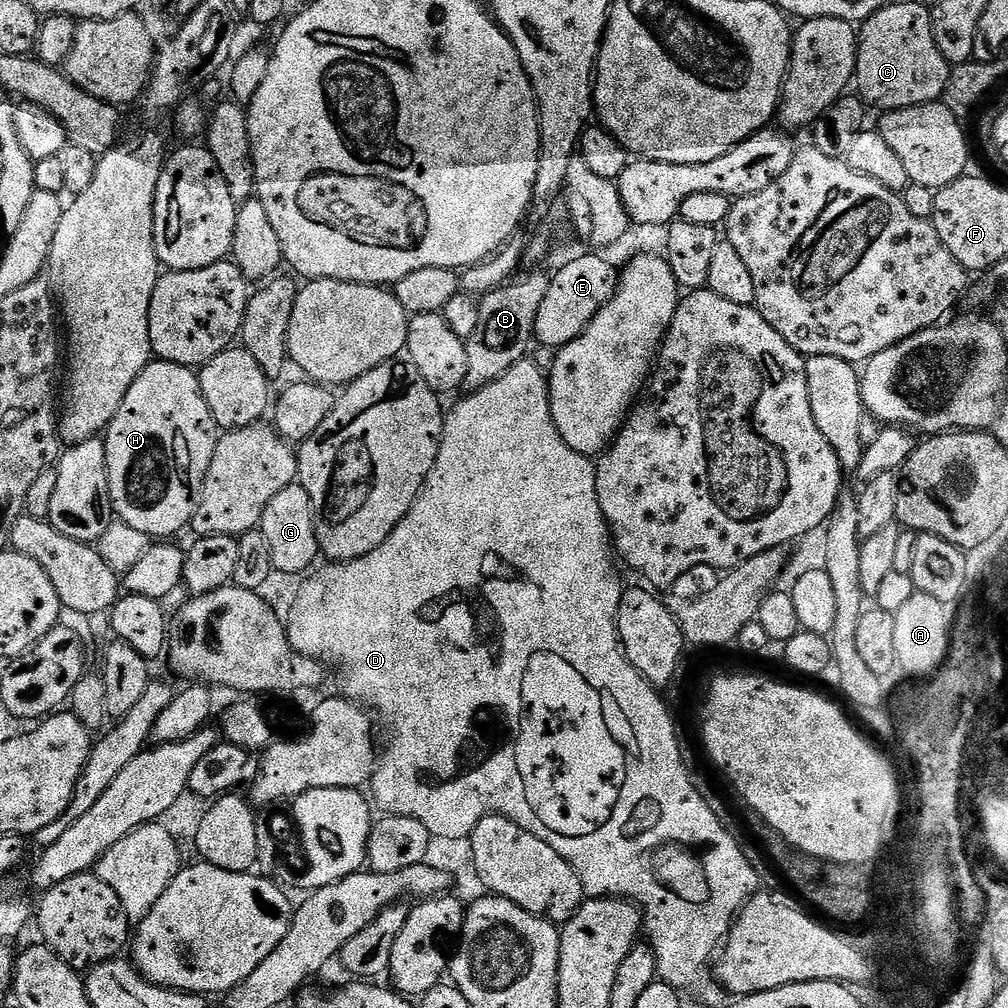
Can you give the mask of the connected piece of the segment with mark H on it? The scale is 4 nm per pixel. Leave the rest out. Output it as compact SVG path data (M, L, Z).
M159 358L147 364L126 398L122 398L122 406L118 406L118 414L108 423L103 437L108 493L119 523L134 526L134 530L142 530L150 538L172 538L175 532L187 529L200 502L200 492L221 435L222 430L200 392L200 377L193 369Z

